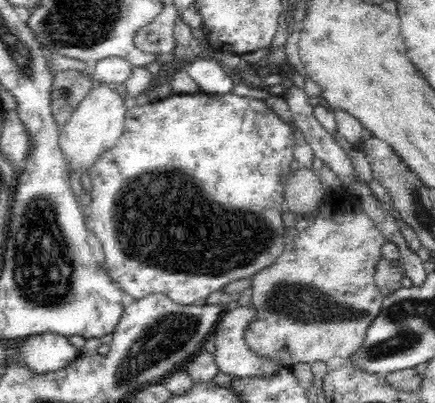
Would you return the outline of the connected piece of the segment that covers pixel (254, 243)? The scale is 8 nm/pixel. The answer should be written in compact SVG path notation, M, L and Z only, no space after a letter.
M190 93L170 94L154 103L136 104L127 110L124 130L118 144L106 150L89 170L92 181L91 216L93 230L102 242L104 250L104 268L110 279L118 284L126 294L127 300L139 300L150 294L164 294L182 305L204 304L208 296L216 290L224 289L226 284L241 279L250 279L264 268L274 265L284 251L286 227L282 214L286 211L285 187L293 173L290 164L294 160L293 146L295 138L291 125L280 119L262 100L240 96L238 94Z

